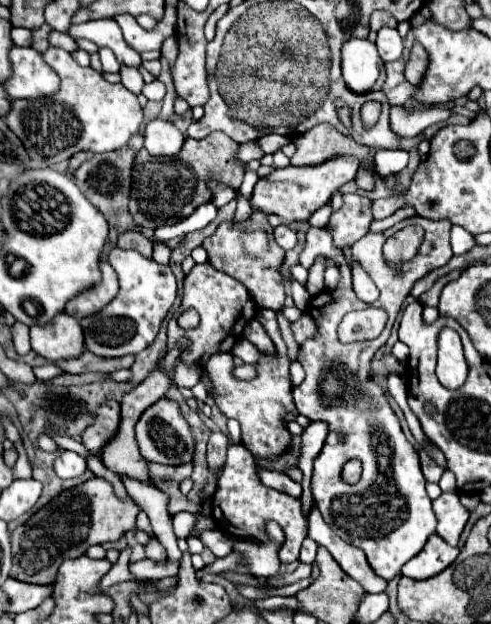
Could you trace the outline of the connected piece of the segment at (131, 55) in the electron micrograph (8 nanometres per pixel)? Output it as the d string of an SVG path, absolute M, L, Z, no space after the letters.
M95 19L95 21L85 21L85 23L79 23L79 25L71 25L69 35L73 39L85 37L85 39L89 39L89 41L101 45L101 47L111 49L121 65L131 65L131 67L141 65L139 53L135 53L125 43L125 39L121 35L121 27L117 25L115 19Z

